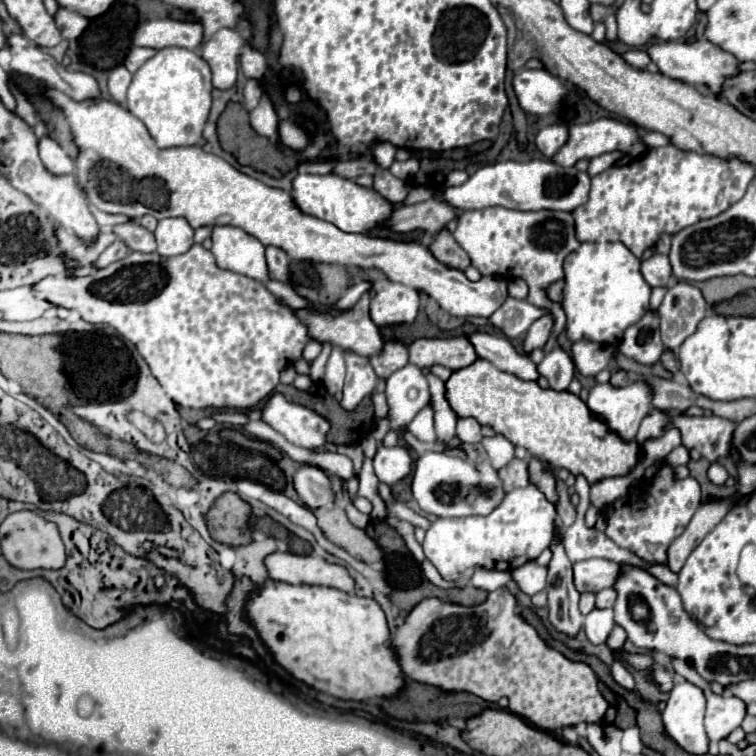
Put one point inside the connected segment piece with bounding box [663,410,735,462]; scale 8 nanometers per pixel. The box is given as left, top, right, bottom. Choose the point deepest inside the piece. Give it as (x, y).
(711, 435)

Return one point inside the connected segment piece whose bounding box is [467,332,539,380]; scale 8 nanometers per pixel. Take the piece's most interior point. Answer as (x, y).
(497, 349)

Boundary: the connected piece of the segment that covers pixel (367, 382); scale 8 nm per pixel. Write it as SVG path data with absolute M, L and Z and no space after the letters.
M347 352L345 354L345 364L347 364L347 376L345 376L345 386L343 386L343 398L341 398L341 408L351 412L355 410L361 400L369 394L373 394L377 386L377 376L371 368L369 358Z

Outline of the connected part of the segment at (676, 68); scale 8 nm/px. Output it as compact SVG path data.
M697 40L693 44L687 44L687 42L655 42L655 44L647 46L647 54L649 54L651 62L657 64L657 68L663 76L669 76L673 80L681 80L681 82L691 84L691 86L705 84L715 94L721 92L721 84L725 82L727 76L737 74L737 64L739 64L733 54L717 48L709 40Z

